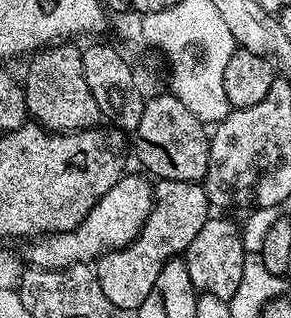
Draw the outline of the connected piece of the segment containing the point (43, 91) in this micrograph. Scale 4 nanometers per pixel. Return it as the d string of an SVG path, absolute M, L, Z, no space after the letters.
M60 43L55 47L45 47L29 61L32 62L28 65L28 78L23 78L22 84L28 116L35 124L54 133L75 133L77 129L91 129L101 124L100 108L82 71L79 44Z

